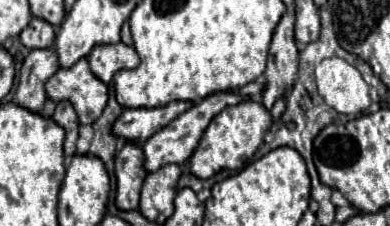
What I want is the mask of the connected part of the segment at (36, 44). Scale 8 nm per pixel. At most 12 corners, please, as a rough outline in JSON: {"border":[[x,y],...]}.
{"border":[[33,18],[21,32],[27,48],[49,48],[55,28]]}

